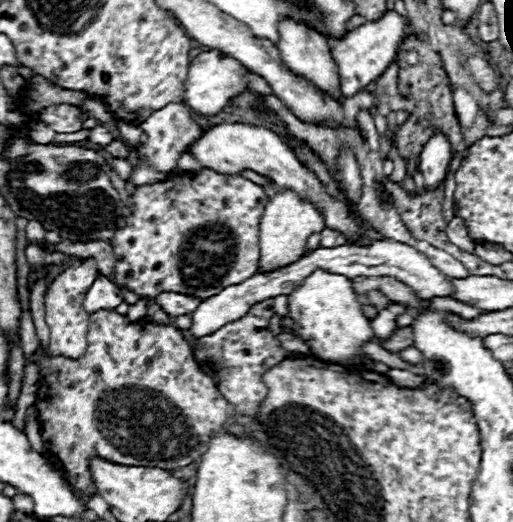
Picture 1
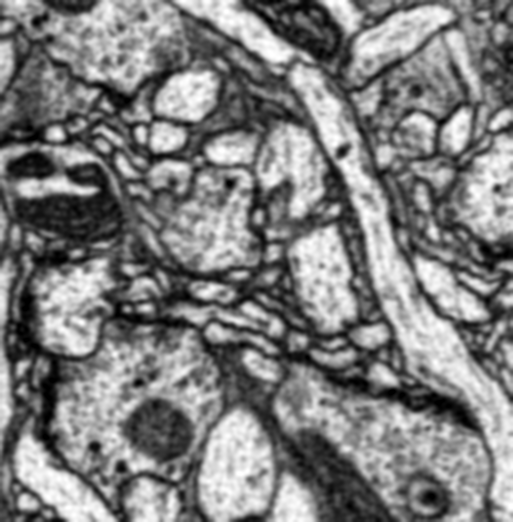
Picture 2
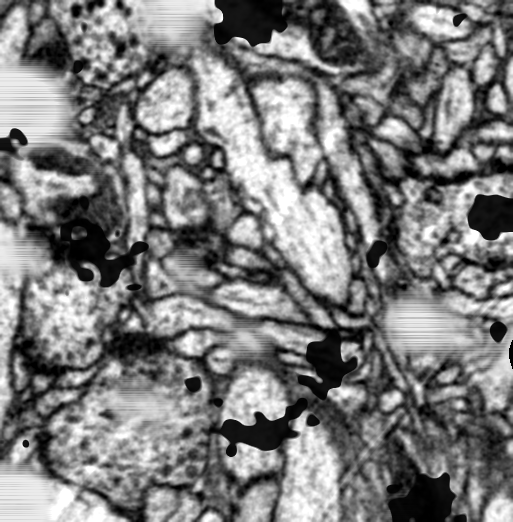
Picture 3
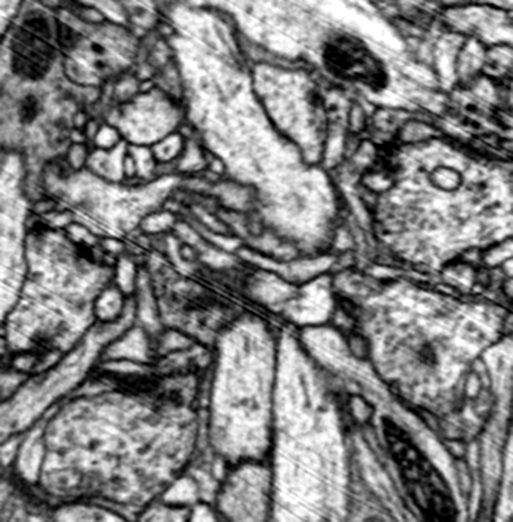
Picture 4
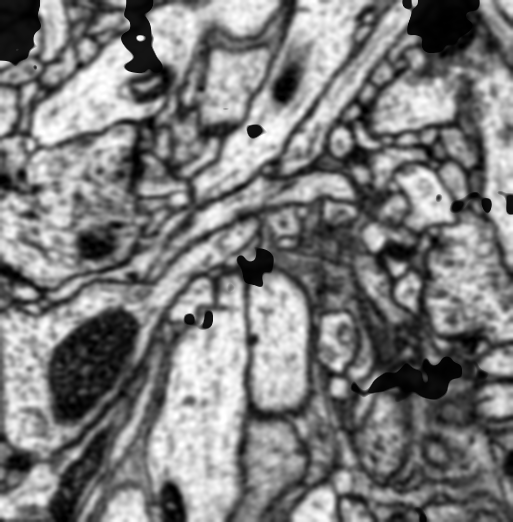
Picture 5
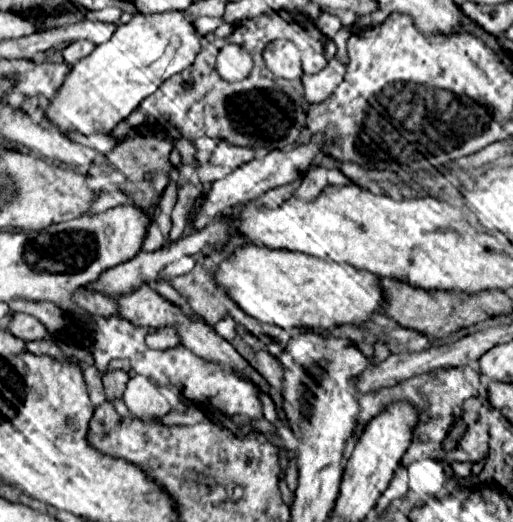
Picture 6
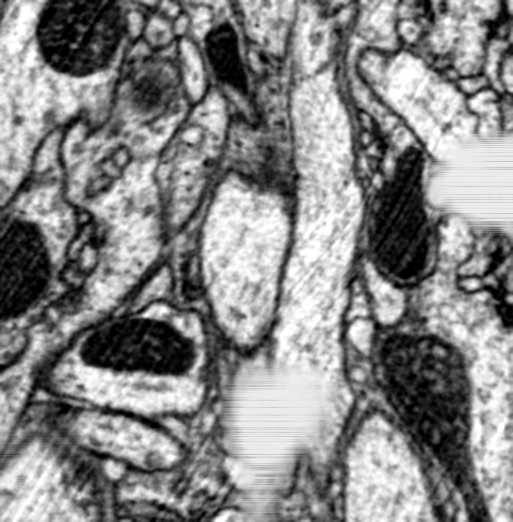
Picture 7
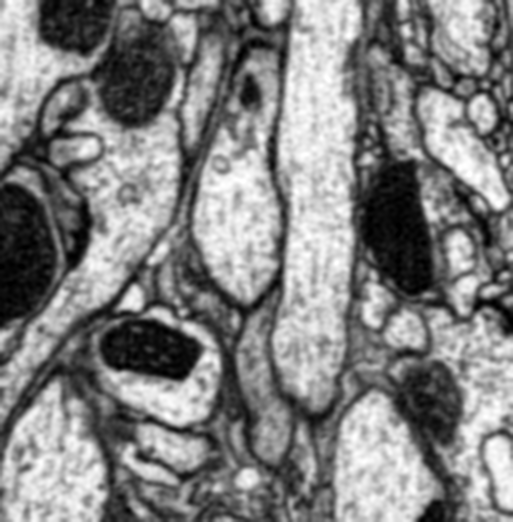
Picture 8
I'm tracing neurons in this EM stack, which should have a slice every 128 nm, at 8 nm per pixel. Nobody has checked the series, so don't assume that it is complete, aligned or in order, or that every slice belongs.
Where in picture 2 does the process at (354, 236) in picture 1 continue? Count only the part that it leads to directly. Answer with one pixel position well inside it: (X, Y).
(232, 148)

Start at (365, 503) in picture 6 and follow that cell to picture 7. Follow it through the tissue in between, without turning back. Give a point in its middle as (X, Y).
(122, 437)

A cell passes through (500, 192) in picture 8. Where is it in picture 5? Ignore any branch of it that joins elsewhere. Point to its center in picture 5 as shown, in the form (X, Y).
(96, 96)

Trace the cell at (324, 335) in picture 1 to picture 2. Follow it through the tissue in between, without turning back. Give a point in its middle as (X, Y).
(321, 271)

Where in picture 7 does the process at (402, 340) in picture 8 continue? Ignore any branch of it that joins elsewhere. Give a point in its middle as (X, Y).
(390, 303)

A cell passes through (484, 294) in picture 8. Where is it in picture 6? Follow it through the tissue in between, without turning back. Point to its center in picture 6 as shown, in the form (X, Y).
(319, 85)

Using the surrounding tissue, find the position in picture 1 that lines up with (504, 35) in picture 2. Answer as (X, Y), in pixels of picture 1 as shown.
(493, 37)

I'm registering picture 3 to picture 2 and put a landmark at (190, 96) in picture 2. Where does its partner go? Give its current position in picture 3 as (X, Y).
(184, 98)

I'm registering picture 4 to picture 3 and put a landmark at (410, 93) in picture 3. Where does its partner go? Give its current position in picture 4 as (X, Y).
(416, 89)

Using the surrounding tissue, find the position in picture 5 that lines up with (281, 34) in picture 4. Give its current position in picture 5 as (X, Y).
(234, 42)

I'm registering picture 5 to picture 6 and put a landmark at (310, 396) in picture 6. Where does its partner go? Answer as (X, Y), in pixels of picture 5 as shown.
(376, 336)

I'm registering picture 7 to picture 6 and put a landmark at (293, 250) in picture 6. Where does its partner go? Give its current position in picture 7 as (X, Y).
(276, 293)

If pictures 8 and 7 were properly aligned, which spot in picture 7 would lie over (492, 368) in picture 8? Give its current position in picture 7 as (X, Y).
(491, 362)

